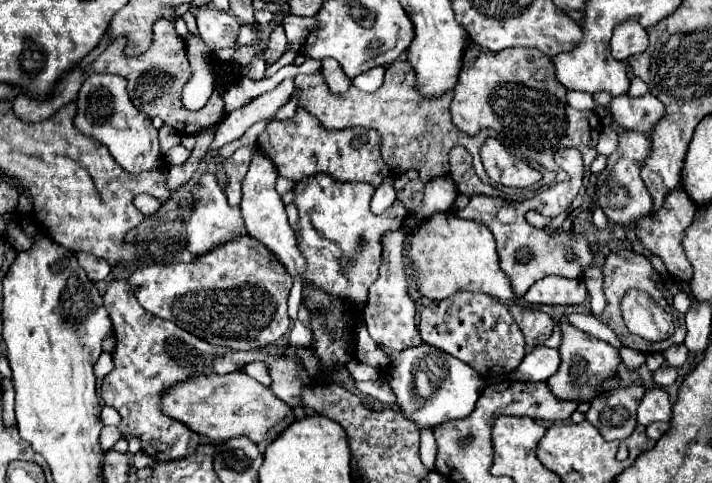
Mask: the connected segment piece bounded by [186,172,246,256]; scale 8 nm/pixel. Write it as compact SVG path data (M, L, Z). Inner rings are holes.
M204 172L196 184L194 190L194 212L192 218L188 220L188 250L196 256L216 248L218 244L224 244L232 240L238 234L244 234L244 220L240 214L240 208L230 208L226 202L226 194L218 184L218 176L214 172Z

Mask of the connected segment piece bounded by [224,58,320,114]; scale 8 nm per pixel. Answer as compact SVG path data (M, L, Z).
M308 58L304 64L300 64L299 66L294 64L286 65L280 68L278 72L270 78L261 81L255 82L244 75L240 75L240 78L238 78L236 82L232 83L224 94L226 112L227 114L230 114L232 110L241 108L254 98L272 91L285 78L295 78L298 74L314 72L314 70L318 70L318 68L320 68L320 62Z

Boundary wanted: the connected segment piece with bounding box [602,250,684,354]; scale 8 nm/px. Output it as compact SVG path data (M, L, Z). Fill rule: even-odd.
M616 250L616 252L612 252L612 254L606 258L606 264L602 266L602 272L604 272L604 292L606 292L606 308L604 308L604 312L602 312L602 322L614 330L614 334L620 338L622 346L640 350L642 354L664 352L666 348L670 348L670 338L668 338L666 344L664 344L664 340L662 340L662 342L648 342L648 340L644 340L644 338L632 334L632 332L626 328L626 324L624 324L624 320L622 320L622 312L620 312L622 296L624 296L628 290L636 288L636 290L644 290L644 292L648 292L648 294L650 294L650 296L652 296L652 298L654 298L654 300L656 300L668 314L672 314L676 326L682 326L682 324L684 324L684 314L678 312L678 310L672 306L670 294L662 288L662 284L658 284L660 278L658 278L658 272L652 268L650 260L648 260L646 256L636 254L636 252L630 252L630 250Z

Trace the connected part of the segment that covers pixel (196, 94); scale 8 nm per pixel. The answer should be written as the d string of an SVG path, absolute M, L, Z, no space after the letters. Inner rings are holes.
M198 32L186 36L188 58L192 64L192 78L184 86L182 102L186 108L202 108L214 90L214 72L210 66L210 48L204 46Z

